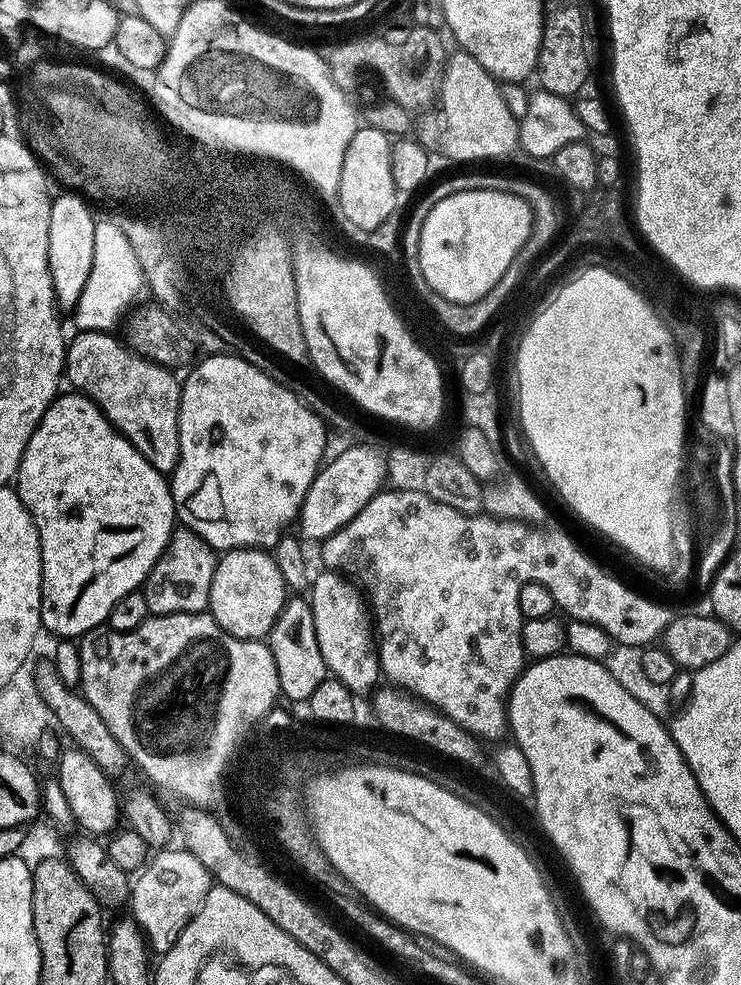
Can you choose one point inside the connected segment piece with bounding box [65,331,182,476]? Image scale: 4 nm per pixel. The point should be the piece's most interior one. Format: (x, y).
(141, 398)

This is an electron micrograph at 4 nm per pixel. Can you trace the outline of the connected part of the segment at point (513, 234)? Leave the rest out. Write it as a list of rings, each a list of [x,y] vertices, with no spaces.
[[[478,189],[440,200],[424,220],[419,240],[420,269],[431,293],[458,305],[476,303],[498,284],[533,226],[527,202],[504,191]]]

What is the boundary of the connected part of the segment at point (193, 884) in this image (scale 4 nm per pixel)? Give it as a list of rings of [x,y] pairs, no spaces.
[[[185,848],[174,849],[157,851],[133,879],[129,889],[131,917],[142,929],[149,949],[158,956],[169,952],[214,884],[210,872],[196,856]]]

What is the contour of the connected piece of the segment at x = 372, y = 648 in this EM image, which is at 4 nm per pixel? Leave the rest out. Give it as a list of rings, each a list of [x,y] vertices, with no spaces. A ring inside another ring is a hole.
[[[322,570],[321,573],[316,577],[316,575],[313,577],[313,580],[311,581],[309,590],[308,590],[308,601],[311,606],[311,612],[314,614],[314,630],[315,634],[317,635],[318,639],[318,648],[322,653],[322,658],[324,662],[325,669],[333,676],[339,679],[344,683],[344,685],[347,686],[348,689],[351,690],[351,692],[355,695],[355,697],[362,698],[362,696],[371,695],[379,685],[378,680],[382,678],[382,673],[380,671],[380,659],[379,659],[379,653],[378,653],[378,646],[376,643],[376,635],[375,635],[375,629],[374,624],[371,618],[371,615],[368,611],[367,603],[365,602],[365,599],[363,598],[363,595],[360,593],[359,587],[351,580],[349,580],[347,577],[342,576],[340,573],[333,572],[331,570]]]

